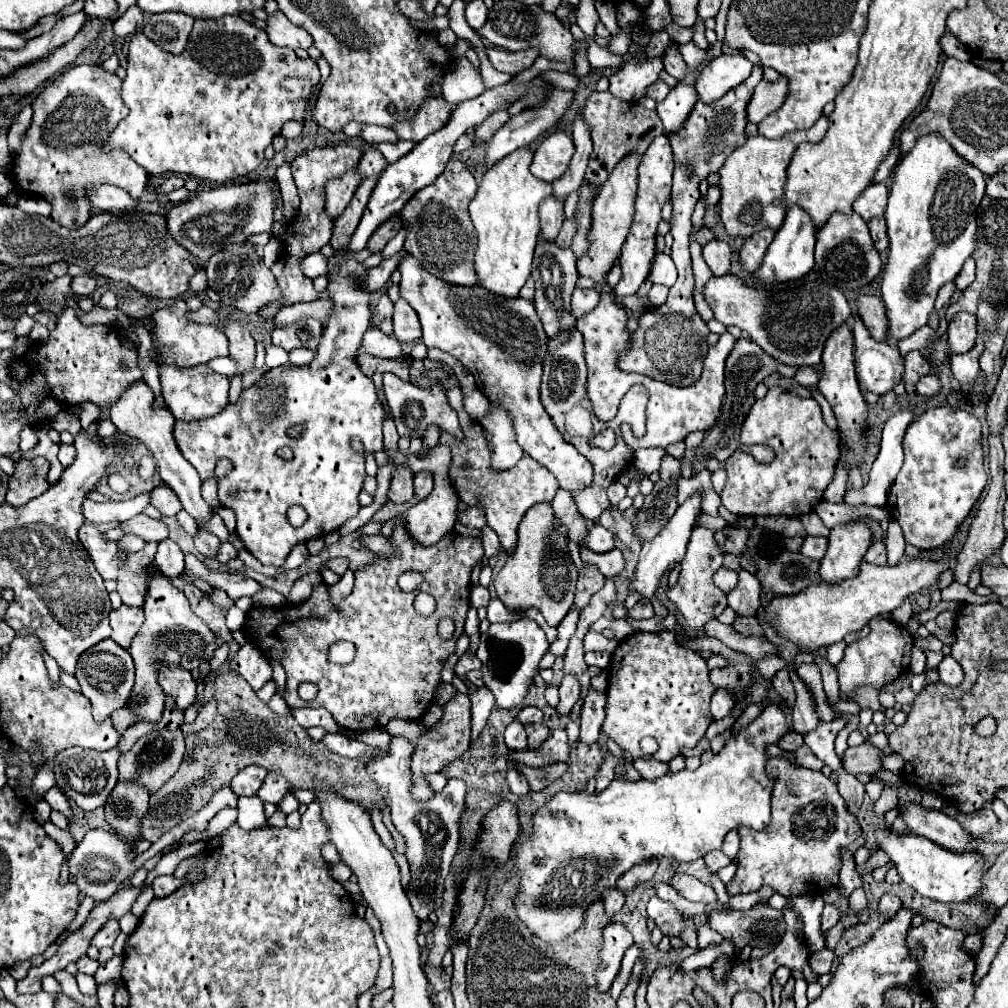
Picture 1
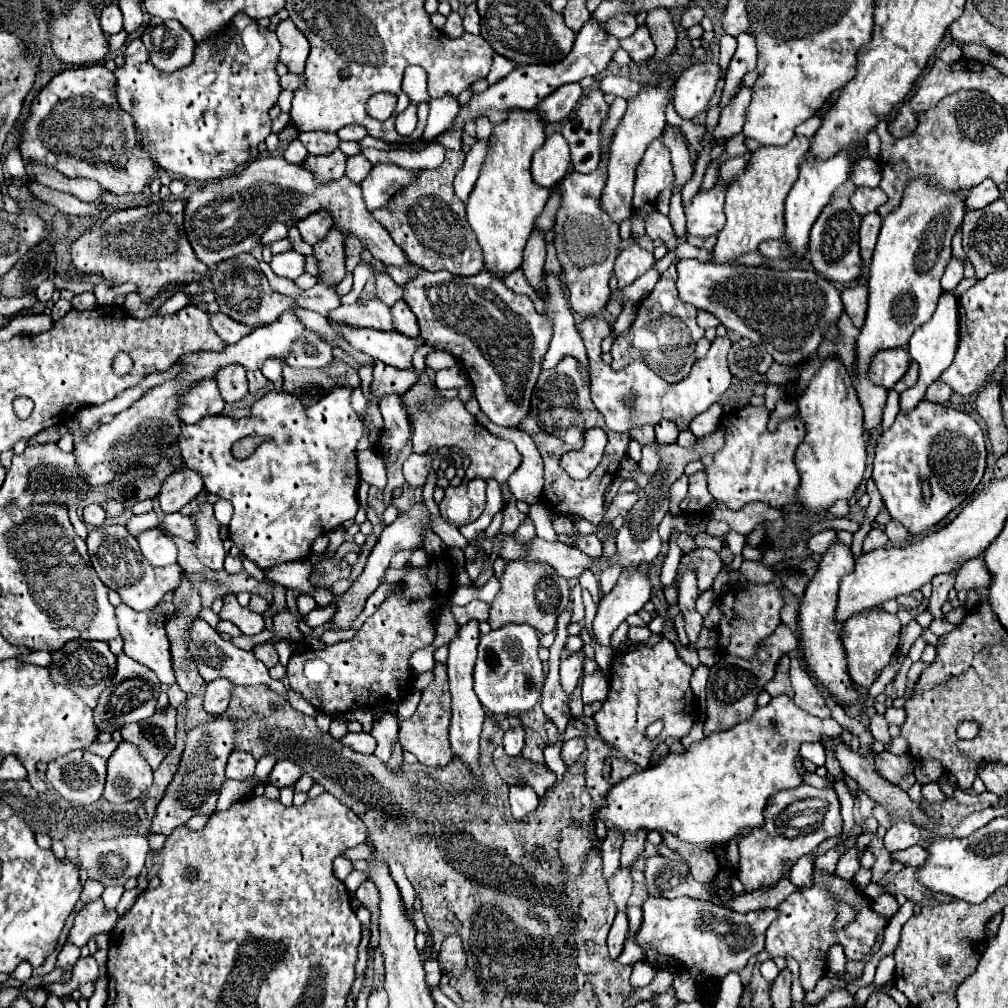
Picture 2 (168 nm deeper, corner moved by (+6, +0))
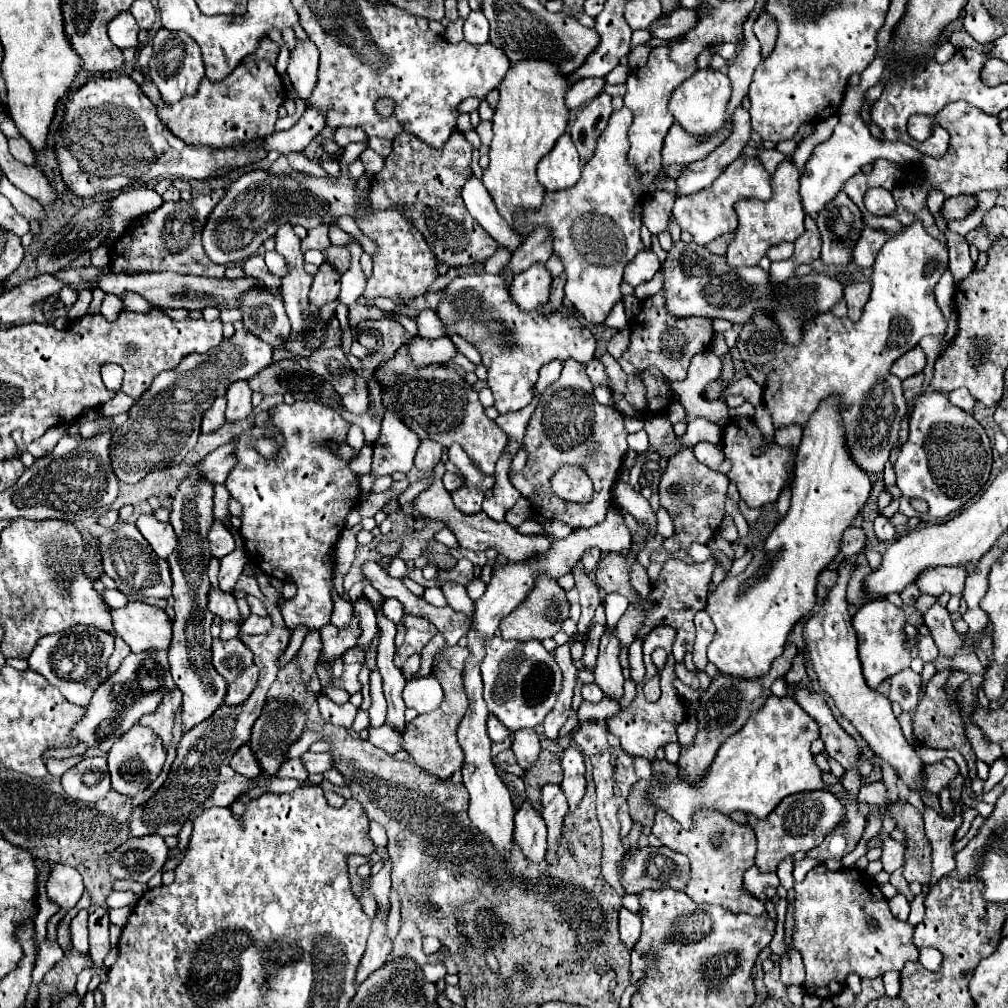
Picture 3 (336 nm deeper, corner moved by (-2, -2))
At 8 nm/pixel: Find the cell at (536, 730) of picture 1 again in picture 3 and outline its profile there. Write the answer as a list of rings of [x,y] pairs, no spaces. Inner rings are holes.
[[[541,750],[537,762],[525,772],[523,778],[527,798],[531,800],[531,804],[535,804],[535,808],[541,810],[541,786],[547,782],[561,784],[561,780],[563,780],[563,768],[559,758],[549,750]]]

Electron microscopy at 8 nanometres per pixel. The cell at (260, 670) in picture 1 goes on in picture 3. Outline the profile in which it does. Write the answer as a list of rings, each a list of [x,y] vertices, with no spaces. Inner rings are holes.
[[[239,638],[213,640],[213,666],[227,682],[235,680],[251,664],[253,652],[243,642],[239,642]]]

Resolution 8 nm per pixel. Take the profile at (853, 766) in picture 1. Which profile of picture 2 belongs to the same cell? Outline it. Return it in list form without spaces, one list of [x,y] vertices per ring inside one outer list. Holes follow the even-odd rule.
[[[885,750],[885,752],[883,752],[883,758],[881,758],[881,756],[875,758],[875,764],[877,764],[879,774],[881,774],[887,782],[899,784],[905,774],[913,772],[915,760],[913,760],[909,754],[905,754],[905,756],[895,756],[895,754],[891,754],[891,752]]]

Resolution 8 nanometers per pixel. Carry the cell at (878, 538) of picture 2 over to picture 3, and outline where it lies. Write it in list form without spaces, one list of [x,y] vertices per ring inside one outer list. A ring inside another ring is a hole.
[[[879,514],[873,524],[875,524],[875,536],[879,538],[879,542],[891,542],[895,538],[895,528],[889,524],[885,516]]]

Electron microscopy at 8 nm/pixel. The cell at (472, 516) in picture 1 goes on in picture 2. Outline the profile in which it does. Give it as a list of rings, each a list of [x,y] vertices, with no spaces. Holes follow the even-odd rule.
[[[475,478],[457,488],[447,488],[439,504],[441,516],[455,526],[475,522],[485,508],[485,480]]]

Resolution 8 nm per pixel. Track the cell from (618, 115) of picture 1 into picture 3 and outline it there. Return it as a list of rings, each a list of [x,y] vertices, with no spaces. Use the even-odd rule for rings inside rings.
[[[601,92],[597,98],[587,102],[581,108],[579,116],[575,118],[571,126],[571,138],[579,150],[583,164],[587,164],[593,158],[593,152],[597,148],[597,138],[605,130],[611,112],[613,112],[611,96]]]

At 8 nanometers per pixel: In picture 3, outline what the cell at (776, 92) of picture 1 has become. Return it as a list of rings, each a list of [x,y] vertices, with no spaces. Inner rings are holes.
[[[675,122],[667,136],[665,136],[665,144],[663,144],[663,164],[691,164],[697,162],[701,158],[705,158],[707,154],[711,154],[719,144],[723,144],[733,132],[733,122],[727,122],[721,130],[717,130],[717,134],[707,134],[707,136],[693,136],[685,130],[681,130],[681,126]]]

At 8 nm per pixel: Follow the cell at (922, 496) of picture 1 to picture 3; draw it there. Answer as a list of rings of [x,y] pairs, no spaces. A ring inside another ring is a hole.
[[[927,390],[925,394],[921,394],[915,402],[915,408],[909,416],[909,440],[905,444],[901,444],[901,450],[897,454],[897,462],[893,464],[895,476],[897,476],[897,486],[901,490],[901,514],[909,516],[909,518],[919,518],[923,522],[937,522],[943,520],[945,516],[949,516],[951,512],[957,512],[963,504],[967,504],[973,496],[977,496],[981,492],[981,488],[987,484],[991,472],[991,464],[993,464],[993,456],[991,456],[991,442],[983,430],[983,426],[965,410],[953,406],[945,394],[941,392],[931,392]],[[919,498],[925,500],[929,504],[929,512],[927,514],[919,514],[913,506],[911,500]]]

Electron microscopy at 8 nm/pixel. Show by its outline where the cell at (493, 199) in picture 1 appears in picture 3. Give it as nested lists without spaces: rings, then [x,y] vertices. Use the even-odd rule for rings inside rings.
[[[517,62],[517,66],[509,68],[509,74],[505,74],[505,80],[499,86],[501,92],[501,100],[495,108],[493,114],[493,142],[491,142],[491,150],[489,150],[489,166],[483,170],[483,184],[487,186],[497,212],[503,216],[503,220],[511,226],[511,230],[515,230],[521,238],[523,234],[515,228],[515,218],[519,210],[539,210],[543,204],[543,196],[545,196],[545,188],[537,182],[535,170],[539,160],[551,152],[551,148],[555,146],[557,138],[565,132],[567,120],[569,120],[569,112],[565,110],[565,92],[569,90],[569,86],[565,86],[565,76],[555,68],[549,66],[547,62]]]

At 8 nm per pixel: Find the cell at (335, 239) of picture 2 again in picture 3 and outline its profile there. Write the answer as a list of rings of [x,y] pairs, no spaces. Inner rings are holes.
[[[323,262],[319,266],[319,272],[313,276],[313,286],[309,292],[309,300],[315,306],[323,306],[327,302],[337,300],[341,290],[341,274],[335,270],[333,264]]]

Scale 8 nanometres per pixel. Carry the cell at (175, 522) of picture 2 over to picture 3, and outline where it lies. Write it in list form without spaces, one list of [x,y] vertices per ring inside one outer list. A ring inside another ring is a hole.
[[[213,520],[207,538],[209,538],[211,556],[215,556],[215,558],[221,558],[235,548],[235,540],[233,540],[229,528],[223,526],[223,522],[219,522],[219,520]]]

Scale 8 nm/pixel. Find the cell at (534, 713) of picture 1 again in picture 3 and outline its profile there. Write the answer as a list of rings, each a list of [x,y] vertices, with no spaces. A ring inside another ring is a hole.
[[[489,716],[489,722],[487,722],[487,726],[489,726],[489,738],[493,740],[493,742],[501,742],[501,740],[505,740],[505,738],[509,738],[511,736],[511,732],[509,732],[509,728],[505,728],[499,720],[497,720],[497,716]]]

